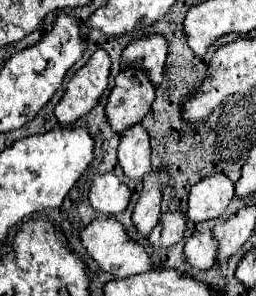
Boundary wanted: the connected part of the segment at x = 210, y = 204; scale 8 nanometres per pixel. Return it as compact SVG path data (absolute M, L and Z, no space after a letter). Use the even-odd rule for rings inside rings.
M225 175L205 177L191 187L187 219L193 223L203 223L209 219L223 217L227 205L233 199L233 183Z

